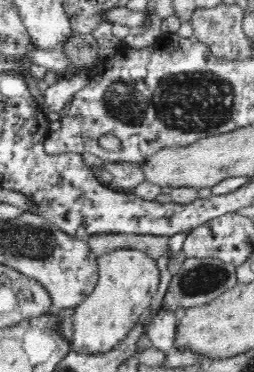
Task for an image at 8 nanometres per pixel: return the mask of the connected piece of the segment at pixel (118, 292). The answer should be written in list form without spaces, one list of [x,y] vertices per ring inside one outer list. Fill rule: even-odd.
[[[120,248],[109,251],[98,258],[98,282],[92,294],[73,314],[74,342],[71,350],[83,354],[107,352],[123,342],[149,310],[153,296],[157,294],[160,271],[155,259],[145,251]]]

